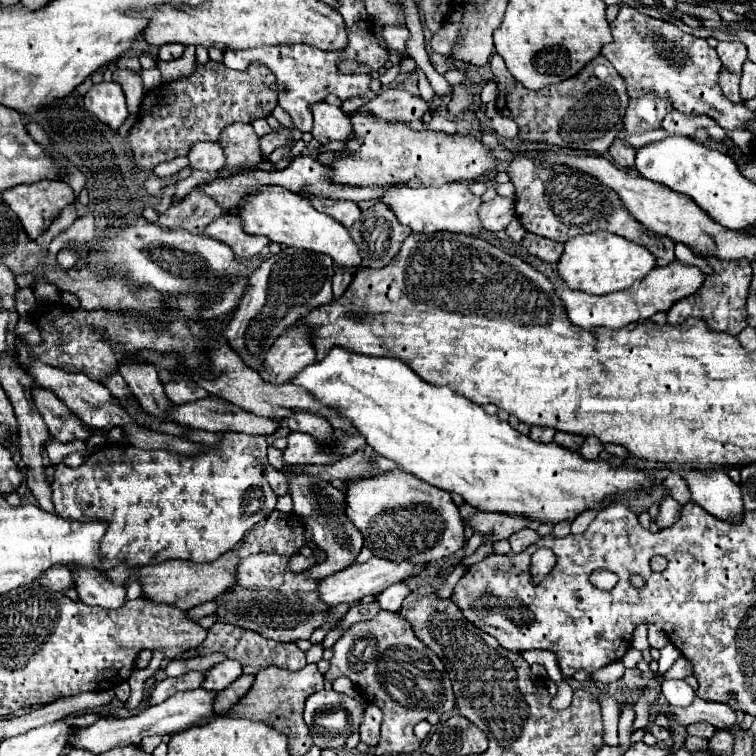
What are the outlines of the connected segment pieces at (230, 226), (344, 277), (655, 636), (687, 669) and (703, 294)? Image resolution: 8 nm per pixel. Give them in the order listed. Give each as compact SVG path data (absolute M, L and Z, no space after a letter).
M224 214L204 228L204 236L224 242L236 258L252 258L268 244L264 236L250 236L242 230L242 220L236 214Z
M338 268L336 270L336 274L334 274L334 298L340 298L344 292L346 292L346 288L348 288L348 284L352 282L352 270L348 270L348 268Z
M650 624L650 626L648 626L648 642L650 642L650 648L662 650L662 648L668 644L668 638L666 638L666 634L662 632L662 628L658 628L656 624Z
M680 656L674 664L672 664L672 668L664 674L664 678L676 678L676 680L684 680L684 678L688 678L688 676L692 676L692 664L684 658L684 656Z
M710 258L708 264L718 272L720 276L720 290L714 290L712 284L716 284L718 276L708 276L704 286L698 290L698 294L676 302L670 310L668 310L668 324L678 326L682 324L682 320L686 318L700 318L708 324L710 330L714 332L726 332L732 336L738 336L746 326L746 296L748 296L748 288L750 288L750 280L752 280L752 268L750 262L740 260L740 262L722 262L718 258Z

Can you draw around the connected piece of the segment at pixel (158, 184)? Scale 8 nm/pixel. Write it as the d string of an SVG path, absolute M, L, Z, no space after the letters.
M150 172L150 174L146 176L146 180L144 180L144 188L146 188L146 192L148 192L148 194L158 196L158 192L162 190L162 180L160 180L154 172Z

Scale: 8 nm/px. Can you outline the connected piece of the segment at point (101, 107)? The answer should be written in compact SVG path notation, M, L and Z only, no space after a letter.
M102 80L100 84L94 84L84 96L84 106L112 130L118 130L128 116L124 92L116 82Z

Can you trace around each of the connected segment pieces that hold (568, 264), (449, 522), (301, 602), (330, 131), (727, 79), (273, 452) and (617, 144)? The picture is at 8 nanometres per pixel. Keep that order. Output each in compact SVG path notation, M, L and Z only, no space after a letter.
M590 232L574 236L564 244L564 252L558 260L558 276L568 288L586 294L610 294L626 290L638 278L644 278L656 266L656 258L644 248L612 232Z
M392 470L378 478L350 480L344 494L346 516L362 534L364 546L378 558L428 564L452 556L466 542L464 522L450 494L418 480L408 472Z
M254 554L244 558L236 570L236 584L216 598L216 618L232 626L254 630L274 642L308 640L314 630L328 622L330 608L326 608L318 596L318 580L304 572L292 572L286 556L278 554Z
M318 102L310 106L314 126L312 126L312 138L320 144L332 142L332 140L346 140L352 134L352 124L348 116L338 108L330 106L326 102Z
M722 68L722 72L720 72L720 86L722 86L722 92L730 100L742 102L742 98L740 98L740 76L734 76L734 74L730 74L730 72L726 72Z
M268 446L268 464L274 466L276 470L284 472L286 464L284 464L284 460L282 460L282 450L276 450L274 446Z
M616 138L610 146L610 156L618 166L632 166L634 158L636 158L636 148L630 146L628 142L624 142L622 138Z

